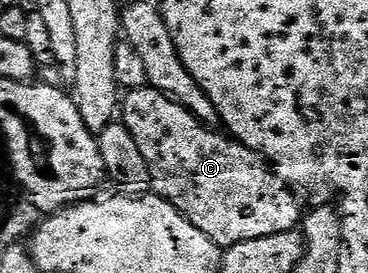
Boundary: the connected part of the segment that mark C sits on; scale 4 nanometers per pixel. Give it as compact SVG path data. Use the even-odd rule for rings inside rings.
M143 87L140 89L129 89L122 97L122 124L128 128L130 135L134 135L134 143L138 143L138 151L142 151L142 159L146 159L148 164L148 172L153 178L169 177L170 180L176 181L176 185L180 188L180 193L184 198L178 201L178 208L181 213L185 213L194 223L194 227L198 227L198 231L202 231L202 235L206 235L211 241L219 245L221 250L226 250L231 245L242 243L246 239L262 239L266 235L278 235L279 233L293 232L301 224L302 208L300 209L300 201L295 197L293 190L290 188L288 181L284 179L276 171L269 162L265 161L260 154L255 153L250 147L243 145L241 141L233 139L227 132L219 131L213 126L205 125L200 121L185 105L180 105L173 97L168 97L158 89L151 87Z

